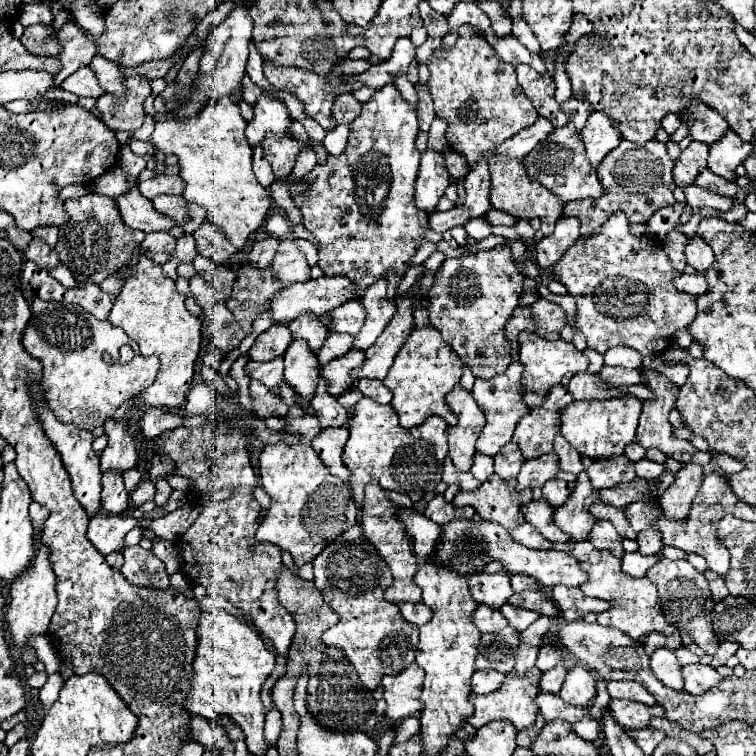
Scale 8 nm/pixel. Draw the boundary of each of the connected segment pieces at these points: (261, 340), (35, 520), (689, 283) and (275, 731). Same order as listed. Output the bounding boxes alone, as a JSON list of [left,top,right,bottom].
[[249,324,291,360],[29,502,49,532],[675,274,707,294],[265,708,283,744]]

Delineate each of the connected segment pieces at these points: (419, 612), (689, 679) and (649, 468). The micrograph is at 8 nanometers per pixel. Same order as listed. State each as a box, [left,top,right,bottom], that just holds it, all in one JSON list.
[[399,602,431,626],[681,664,723,694],[635,458,665,478]]

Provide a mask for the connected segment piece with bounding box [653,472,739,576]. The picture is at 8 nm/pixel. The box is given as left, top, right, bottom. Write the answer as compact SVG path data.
M713 472L713 474L705 474L703 476L703 482L691 502L691 508L687 512L685 518L681 520L671 520L663 508L659 508L659 516L655 518L653 526L659 528L661 532L661 538L665 544L669 546L675 546L675 548L681 548L685 552L695 552L695 554L701 554L705 560L707 560L707 568L717 572L719 576L727 574L729 570L729 554L727 554L727 548L723 546L723 542L719 542L719 536L717 536L717 524L719 520L725 516L725 514L733 514L735 512L735 506L739 504L737 496L733 494L733 490L729 488L727 480Z

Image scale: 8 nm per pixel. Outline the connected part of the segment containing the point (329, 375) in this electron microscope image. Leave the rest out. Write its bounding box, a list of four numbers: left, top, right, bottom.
[321,352,365,396]

